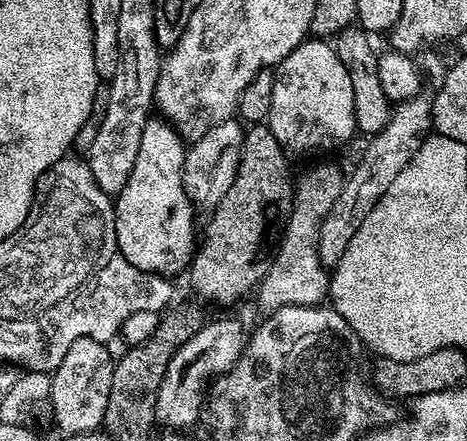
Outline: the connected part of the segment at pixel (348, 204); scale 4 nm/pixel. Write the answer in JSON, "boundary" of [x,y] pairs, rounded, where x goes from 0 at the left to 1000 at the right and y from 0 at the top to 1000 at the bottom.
{"boundary":[[[897,213],[842,238],[835,272],[822,295],[782,320],[784,338],[777,340],[758,392],[741,399],[728,449],[719,449],[711,476],[694,494],[681,551],[681,574],[692,599],[722,603],[728,585],[737,585],[737,567],[745,567],[745,549],[754,549],[754,531],[771,522],[771,503],[788,494],[809,451],[831,431],[831,422],[839,422],[848,395],[857,395],[857,385],[865,385],[869,370],[891,349],[923,290],[925,227],[919,215],[912,220],[910,213]]]}

